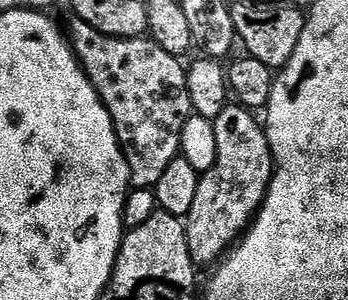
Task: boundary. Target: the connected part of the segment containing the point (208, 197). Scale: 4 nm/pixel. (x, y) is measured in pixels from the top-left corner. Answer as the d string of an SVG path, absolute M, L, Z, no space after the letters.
M228 105L214 119L218 160L210 171L201 172L199 188L191 211L186 214L186 236L195 264L214 265L246 233L257 215L274 176L274 154L266 128L253 110L241 105Z

